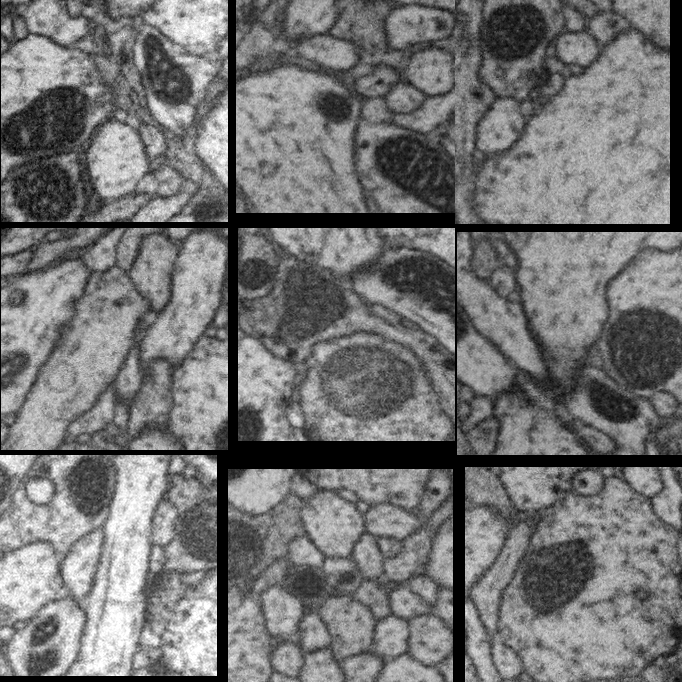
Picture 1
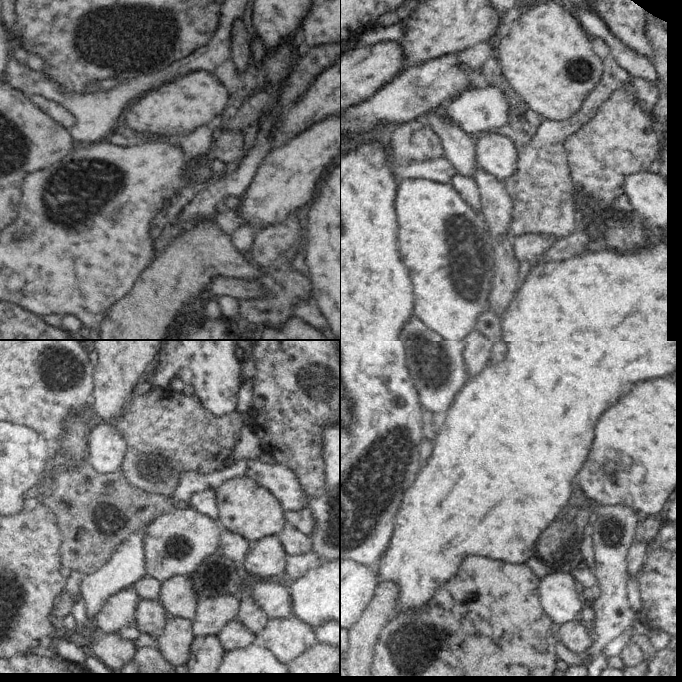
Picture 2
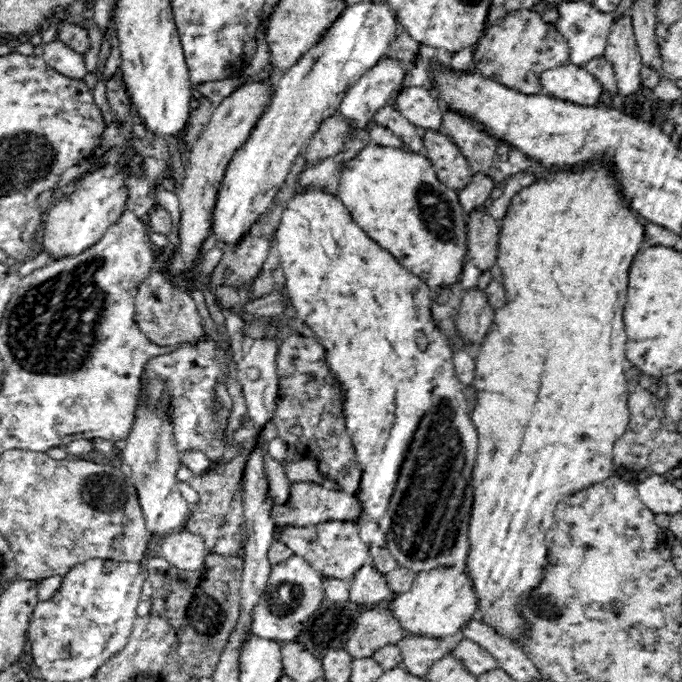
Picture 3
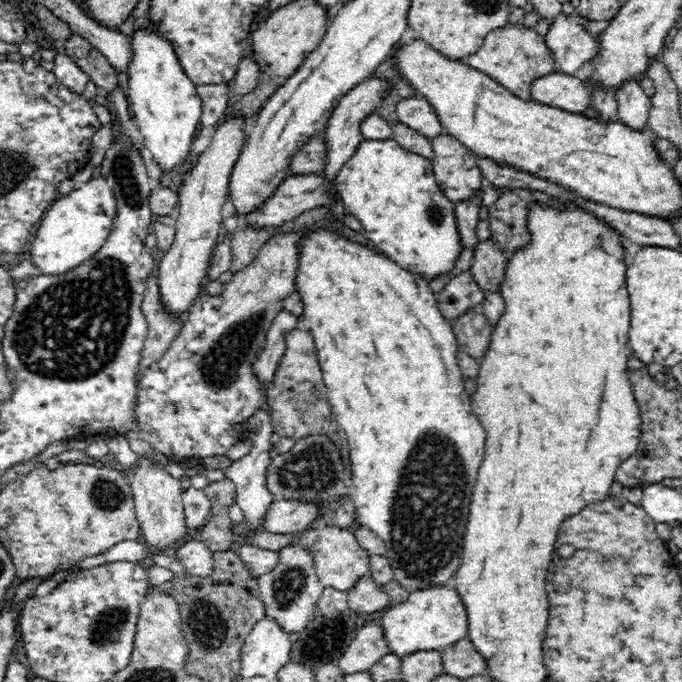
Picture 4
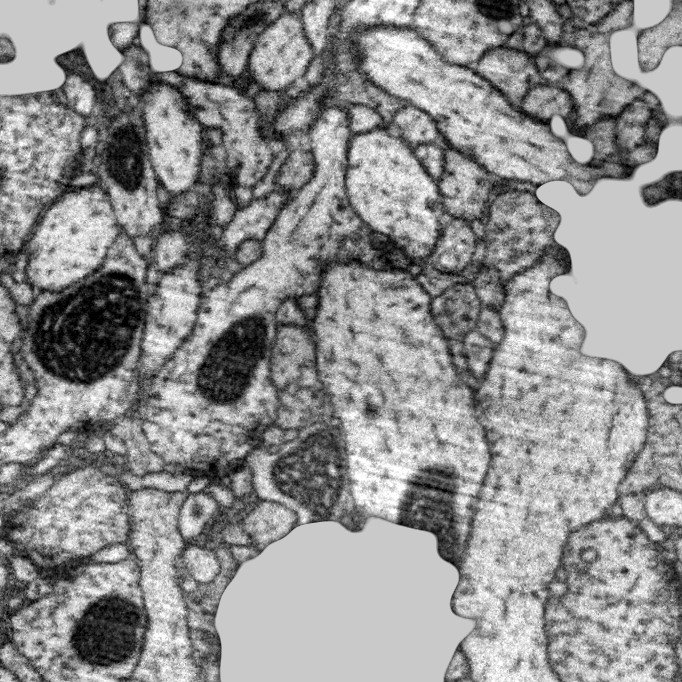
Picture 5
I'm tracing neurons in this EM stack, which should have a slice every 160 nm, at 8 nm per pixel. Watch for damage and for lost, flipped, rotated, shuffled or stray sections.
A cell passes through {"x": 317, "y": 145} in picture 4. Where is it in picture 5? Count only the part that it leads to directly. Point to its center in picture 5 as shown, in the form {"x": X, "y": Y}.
{"x": 297, "y": 170}

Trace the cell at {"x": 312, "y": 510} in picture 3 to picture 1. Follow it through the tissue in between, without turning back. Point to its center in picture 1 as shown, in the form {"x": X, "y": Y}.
{"x": 382, "y": 521}

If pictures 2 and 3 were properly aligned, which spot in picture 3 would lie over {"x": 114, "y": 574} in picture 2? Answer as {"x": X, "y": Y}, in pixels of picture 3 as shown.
{"x": 236, "y": 654}

